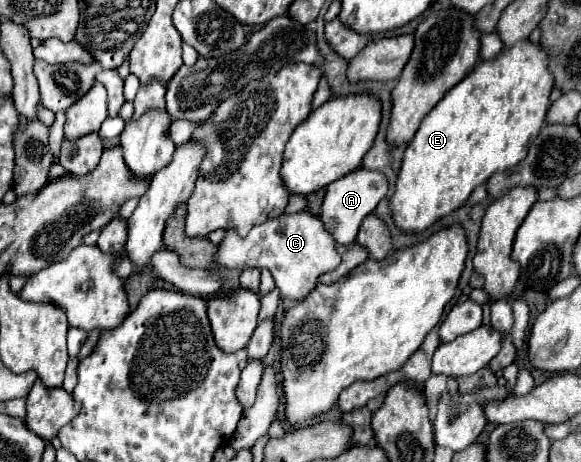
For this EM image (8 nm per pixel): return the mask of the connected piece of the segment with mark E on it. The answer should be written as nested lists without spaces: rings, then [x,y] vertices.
[[[523,39],[509,49],[503,49],[497,57],[479,61],[475,69],[459,85],[455,85],[455,89],[451,89],[435,105],[435,109],[431,109],[431,113],[427,113],[423,125],[417,129],[403,155],[403,167],[391,197],[393,219],[401,231],[419,233],[431,227],[437,219],[461,207],[473,189],[485,183],[495,171],[511,169],[523,161],[529,141],[545,125],[545,115],[551,105],[549,95],[553,91],[553,75],[547,59],[547,51],[541,47],[541,43]]]

